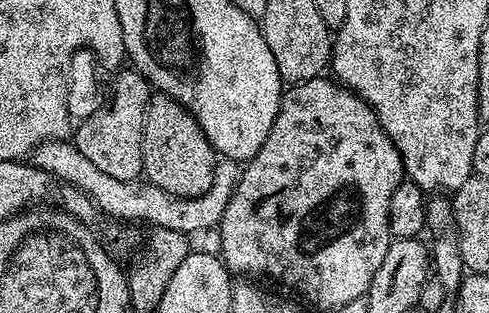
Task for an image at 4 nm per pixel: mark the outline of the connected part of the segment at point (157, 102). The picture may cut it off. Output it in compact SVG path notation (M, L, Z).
M159 92L153 93L146 104L146 120L142 128L142 160L144 161L143 177L153 182L162 192L170 192L179 198L202 196L214 180L218 155L216 149L206 140L198 120L178 100Z

